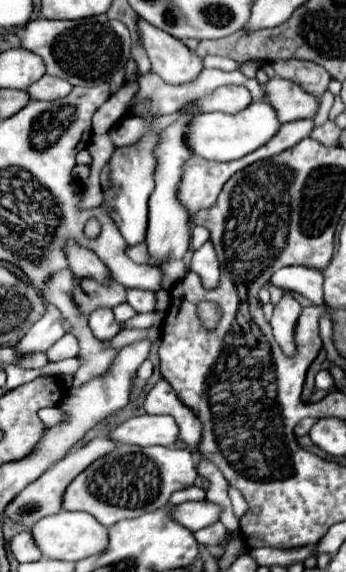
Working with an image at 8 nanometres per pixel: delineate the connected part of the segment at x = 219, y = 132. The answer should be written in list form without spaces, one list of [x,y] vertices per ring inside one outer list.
[[[253,101],[249,109],[243,109],[241,113],[233,113],[233,115],[221,111],[199,113],[193,119],[193,125],[189,125],[189,145],[193,145],[195,155],[201,155],[205,159],[235,161],[263,147],[267,141],[271,141],[277,135],[279,129],[281,129],[281,121],[277,119],[275,109],[265,101]]]

